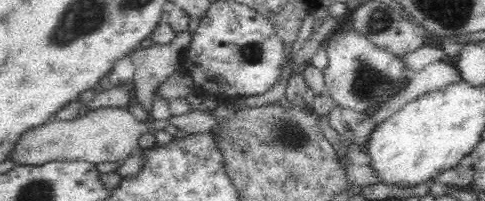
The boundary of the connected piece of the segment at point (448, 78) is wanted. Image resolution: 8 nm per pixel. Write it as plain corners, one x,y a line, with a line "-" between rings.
435,61
425,65
419,72
409,70
407,74
410,78
408,85
379,110
379,118
387,119
400,110
406,102
416,100
418,96
422,96
426,92
434,92
438,88
442,90
444,86
459,82
462,78
460,70
458,68
452,70
448,61

